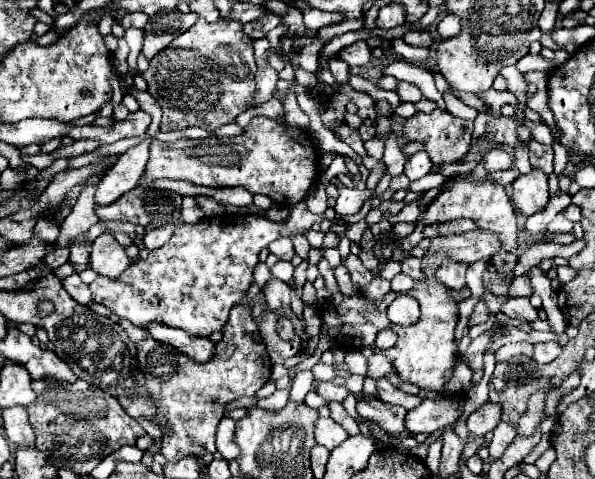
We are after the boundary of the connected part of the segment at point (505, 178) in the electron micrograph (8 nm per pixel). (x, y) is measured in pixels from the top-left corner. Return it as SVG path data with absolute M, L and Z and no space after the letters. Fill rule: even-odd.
M516 167L508 169L508 171L496 171L496 173L490 173L488 177L494 181L494 183L500 183L502 187L508 187L516 177L520 175L520 171Z

